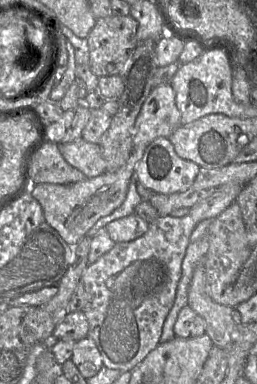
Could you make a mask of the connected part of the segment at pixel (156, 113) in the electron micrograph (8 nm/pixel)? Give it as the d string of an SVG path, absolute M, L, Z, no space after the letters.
M171 84L160 85L150 92L137 117L134 146L146 148L159 137L167 137L181 126L181 113L176 105Z

